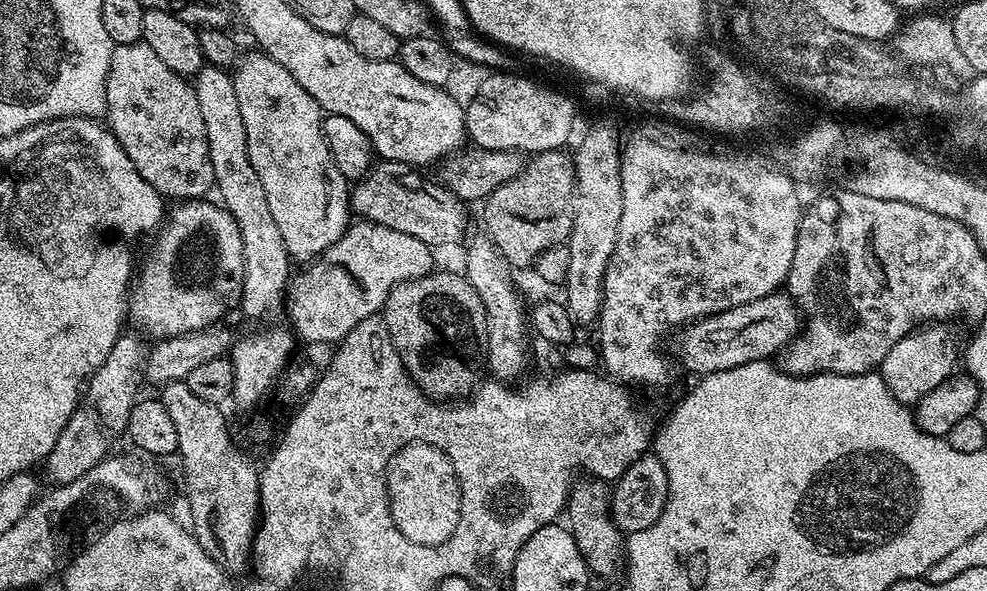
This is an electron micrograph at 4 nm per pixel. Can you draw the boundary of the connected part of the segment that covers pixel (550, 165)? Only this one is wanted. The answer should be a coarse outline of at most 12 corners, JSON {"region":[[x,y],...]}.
{"region":[[535,153],[483,201],[513,269],[574,226],[576,162]]}

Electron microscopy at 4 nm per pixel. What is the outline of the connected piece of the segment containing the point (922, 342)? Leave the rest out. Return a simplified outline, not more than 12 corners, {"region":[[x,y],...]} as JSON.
{"region":[[944,322],[913,329],[880,363],[898,402],[914,406],[953,375],[960,354]]}

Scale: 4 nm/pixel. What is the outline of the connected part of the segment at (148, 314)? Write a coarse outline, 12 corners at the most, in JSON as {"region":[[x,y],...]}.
{"region":[[167,213],[128,297],[152,338],[221,323],[244,292],[234,218]]}

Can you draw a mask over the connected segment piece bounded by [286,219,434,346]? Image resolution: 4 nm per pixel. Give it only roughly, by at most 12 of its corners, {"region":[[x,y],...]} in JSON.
{"region":[[349,223],[289,279],[291,331],[332,346],[433,271],[426,242]]}

